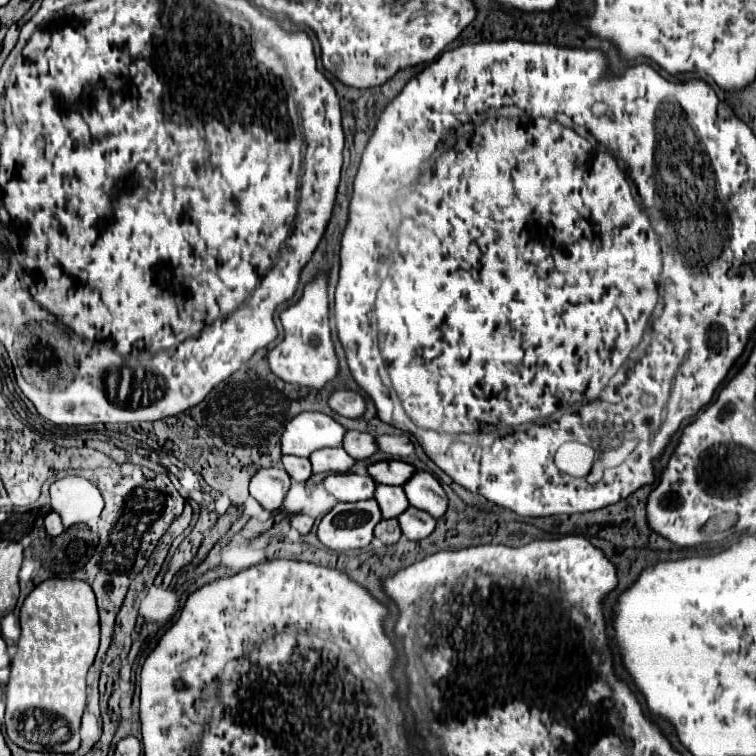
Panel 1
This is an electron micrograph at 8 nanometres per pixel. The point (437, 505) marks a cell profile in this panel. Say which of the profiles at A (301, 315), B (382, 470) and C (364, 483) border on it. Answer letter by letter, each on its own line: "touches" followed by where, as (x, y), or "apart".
A: apart
B: touches (410, 478)
C: apart

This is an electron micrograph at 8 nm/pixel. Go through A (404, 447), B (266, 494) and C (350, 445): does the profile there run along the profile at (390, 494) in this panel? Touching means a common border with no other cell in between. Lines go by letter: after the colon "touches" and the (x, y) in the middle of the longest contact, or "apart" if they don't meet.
A: apart
B: apart
C: apart

